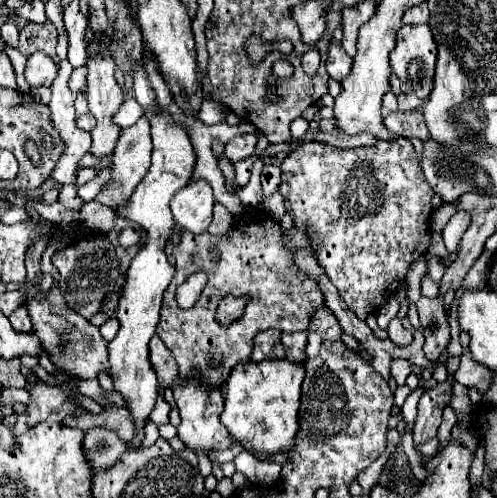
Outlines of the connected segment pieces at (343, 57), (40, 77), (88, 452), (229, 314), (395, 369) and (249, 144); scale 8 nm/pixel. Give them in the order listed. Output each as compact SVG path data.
M330 39L330 45L328 45L326 69L328 69L328 75L336 81L342 81L352 69L352 59L344 53L344 49L338 43L334 43L334 39Z
M36 51L28 57L24 77L30 87L50 87L56 73L58 73L58 65L44 51Z
M96 427L86 431L84 437L84 455L98 473L100 469L106 469L114 465L122 453L126 453L130 447L124 445L114 431L108 427Z
M224 297L224 301L220 301L218 309L216 309L216 321L220 321L220 325L232 325L232 321L238 321L240 315L244 313L246 307L246 297Z
M392 359L390 373L392 373L392 377L396 379L398 385L404 385L406 377L412 373L412 365L406 359Z
M242 133L242 135L238 135L226 143L226 157L232 163L242 161L254 153L254 147L256 147L254 133Z

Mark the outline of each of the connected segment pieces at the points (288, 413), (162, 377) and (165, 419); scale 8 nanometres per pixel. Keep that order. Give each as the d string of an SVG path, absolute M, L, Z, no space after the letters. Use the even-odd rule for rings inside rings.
M264 359L262 363L246 361L242 365L236 365L236 369L228 377L224 391L222 425L236 441L242 443L248 453L256 455L258 459L266 459L274 453L286 453L288 449L292 449L300 427L298 409L302 381L304 367L286 359Z
M154 335L150 341L150 363L152 363L152 369L156 371L158 385L162 389L172 389L178 381L178 365L170 349L160 341L158 335Z
M158 393L158 399L156 399L156 405L152 409L150 421L156 423L156 425L166 425L166 423L170 423L170 417L168 415L170 415L170 405L164 401L162 393Z

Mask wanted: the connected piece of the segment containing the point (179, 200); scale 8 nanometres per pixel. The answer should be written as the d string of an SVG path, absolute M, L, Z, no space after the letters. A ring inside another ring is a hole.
M204 179L192 181L172 197L170 207L178 225L192 233L204 233L212 221L212 187Z

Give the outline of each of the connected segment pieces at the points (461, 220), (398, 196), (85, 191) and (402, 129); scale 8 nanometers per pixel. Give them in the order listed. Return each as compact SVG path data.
M452 215L450 221L446 223L446 227L442 231L442 237L444 237L444 245L446 245L450 255L456 251L458 241L460 241L462 233L468 229L468 225L470 225L470 217L468 215Z
M396 139L396 141L378 141L374 147L360 147L360 149L336 149L330 145L322 145L322 143L302 143L298 145L294 151L288 153L288 157L282 163L282 183L280 183L280 193L286 199L286 209L290 213L290 217L294 219L294 225L304 229L310 237L310 241L316 245L316 253L318 253L318 261L324 267L326 275L330 277L330 281L336 285L340 297L344 299L344 303L348 305L350 311L354 311L354 315L360 321L366 321L366 317L370 313L374 313L382 303L386 303L388 299L396 297L398 287L404 283L408 267L414 259L422 257L428 249L428 241L430 241L430 213L432 213L432 187L426 183L418 155L412 149L412 143L408 139Z
M108 167L99 171L97 176L88 183L78 187L77 194L85 203L93 201L101 187L110 179L111 169Z
M422 107L420 109L414 109L412 113L404 113L400 109L388 113L382 121L390 131L402 135L402 137L418 137L422 141L426 141L430 137L428 133L428 127L424 125L424 113L422 113Z

